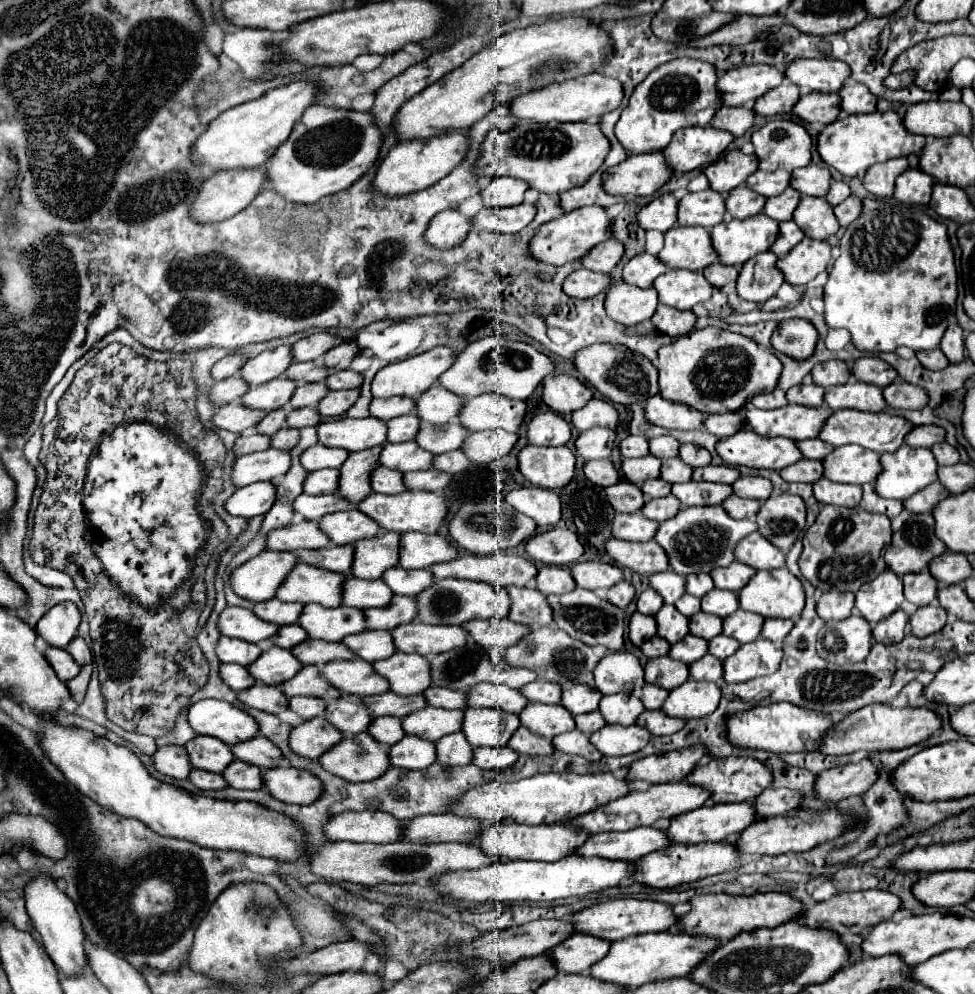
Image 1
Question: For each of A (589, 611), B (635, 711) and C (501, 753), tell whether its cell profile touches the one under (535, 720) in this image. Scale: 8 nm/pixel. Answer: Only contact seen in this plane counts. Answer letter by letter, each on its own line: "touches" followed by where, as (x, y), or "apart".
A: apart
B: apart
C: apart

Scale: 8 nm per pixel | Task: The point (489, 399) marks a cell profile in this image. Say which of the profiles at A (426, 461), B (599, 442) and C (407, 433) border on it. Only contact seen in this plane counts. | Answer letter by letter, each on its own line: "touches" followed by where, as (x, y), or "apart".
A: apart
B: apart
C: apart

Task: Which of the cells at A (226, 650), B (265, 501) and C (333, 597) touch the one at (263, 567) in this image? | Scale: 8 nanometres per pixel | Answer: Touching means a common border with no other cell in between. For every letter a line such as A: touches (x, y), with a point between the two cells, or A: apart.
A: apart
B: apart
C: touches (286, 578)

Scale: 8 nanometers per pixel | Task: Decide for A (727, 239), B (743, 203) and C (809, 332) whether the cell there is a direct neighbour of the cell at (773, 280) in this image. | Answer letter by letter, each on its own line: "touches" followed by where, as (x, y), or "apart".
A: touches (752, 257)
B: apart
C: apart

